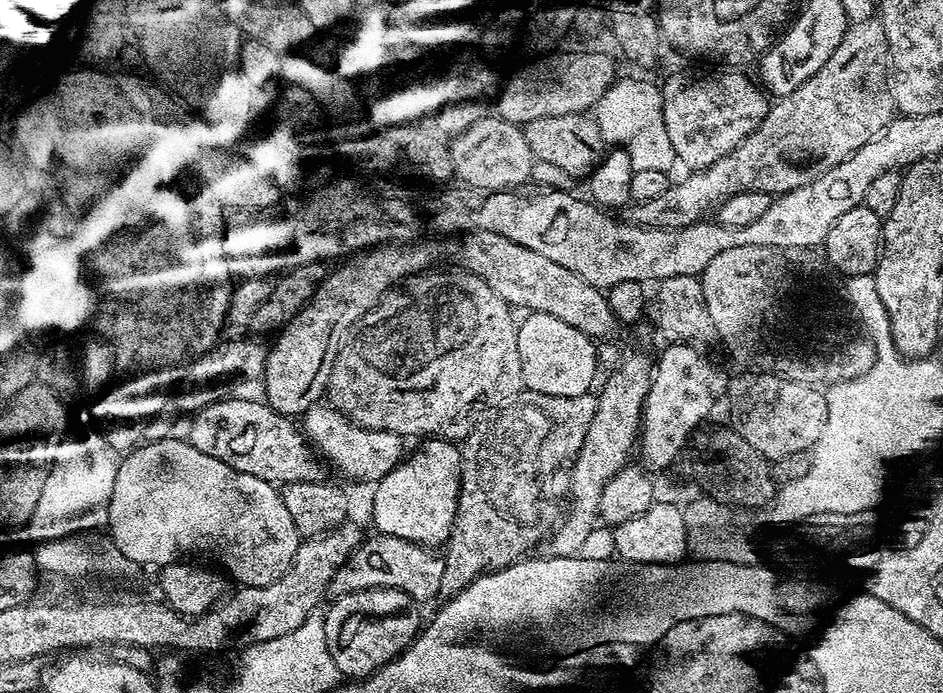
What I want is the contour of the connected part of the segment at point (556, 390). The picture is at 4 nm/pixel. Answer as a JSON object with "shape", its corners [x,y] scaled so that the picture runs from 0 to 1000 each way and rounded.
{"shape":[[[573,462],[560,479],[560,486],[551,496],[552,551],[555,564],[571,574],[616,577],[632,558],[637,541],[634,537],[634,502],[637,492],[628,486],[627,478],[609,470],[600,470],[595,462]]]}

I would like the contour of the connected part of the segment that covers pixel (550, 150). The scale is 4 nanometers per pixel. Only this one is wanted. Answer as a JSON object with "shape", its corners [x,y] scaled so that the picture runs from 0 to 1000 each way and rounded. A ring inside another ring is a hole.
{"shape":[[[619,165],[593,167],[569,179],[562,190],[562,219],[568,231],[587,240],[587,244],[598,251],[610,268],[628,268],[643,245],[641,224],[646,224],[647,208],[643,192],[632,180],[627,166],[615,166]]]}

